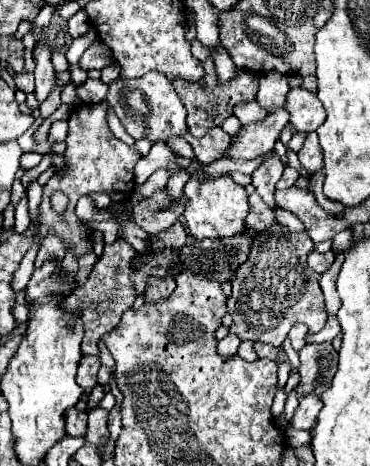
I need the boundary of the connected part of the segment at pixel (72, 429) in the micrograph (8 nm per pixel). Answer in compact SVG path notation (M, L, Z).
M68 410L68 414L64 416L66 418L66 434L68 436L86 436L86 412L80 412L80 410Z

